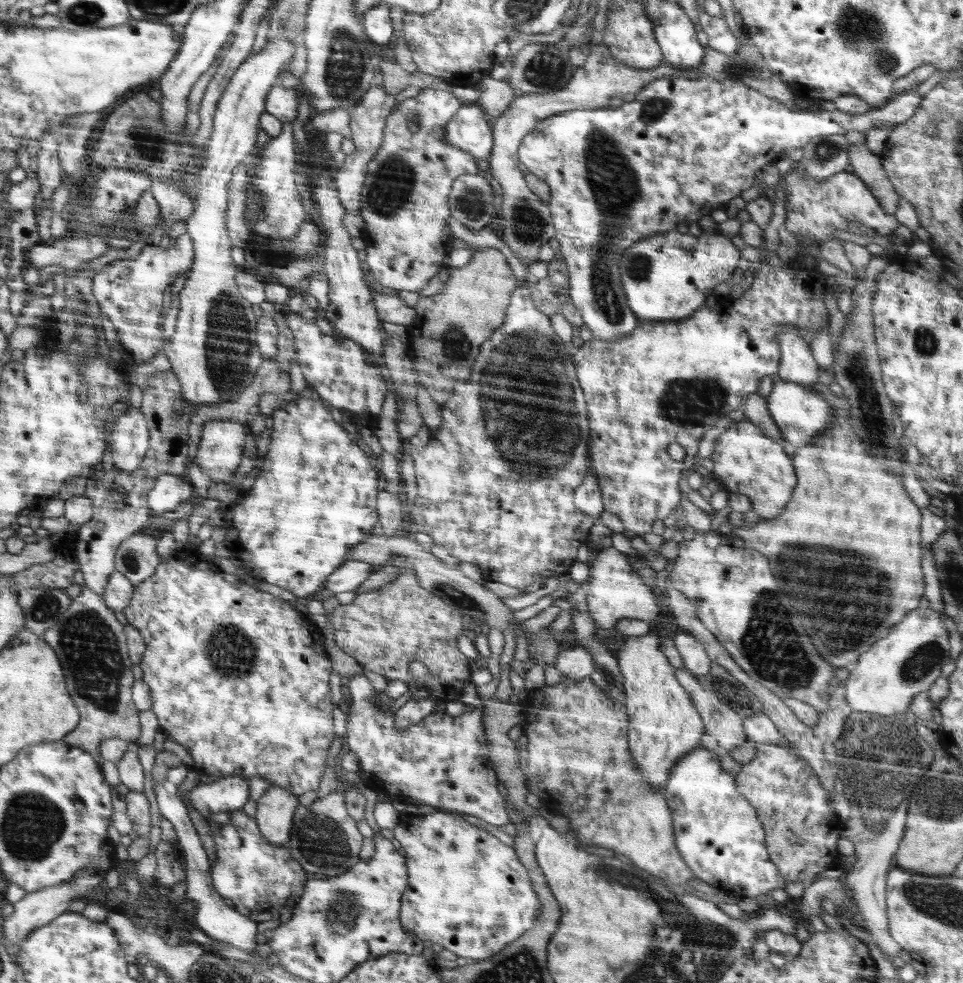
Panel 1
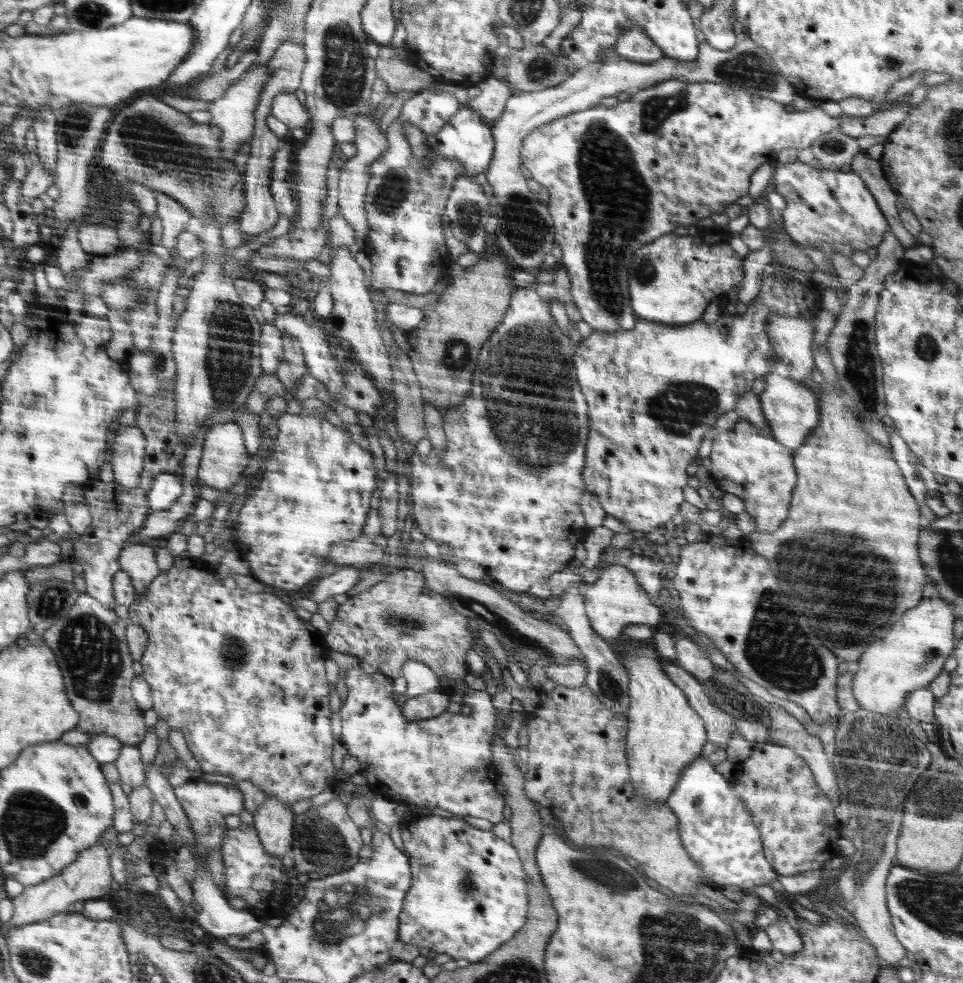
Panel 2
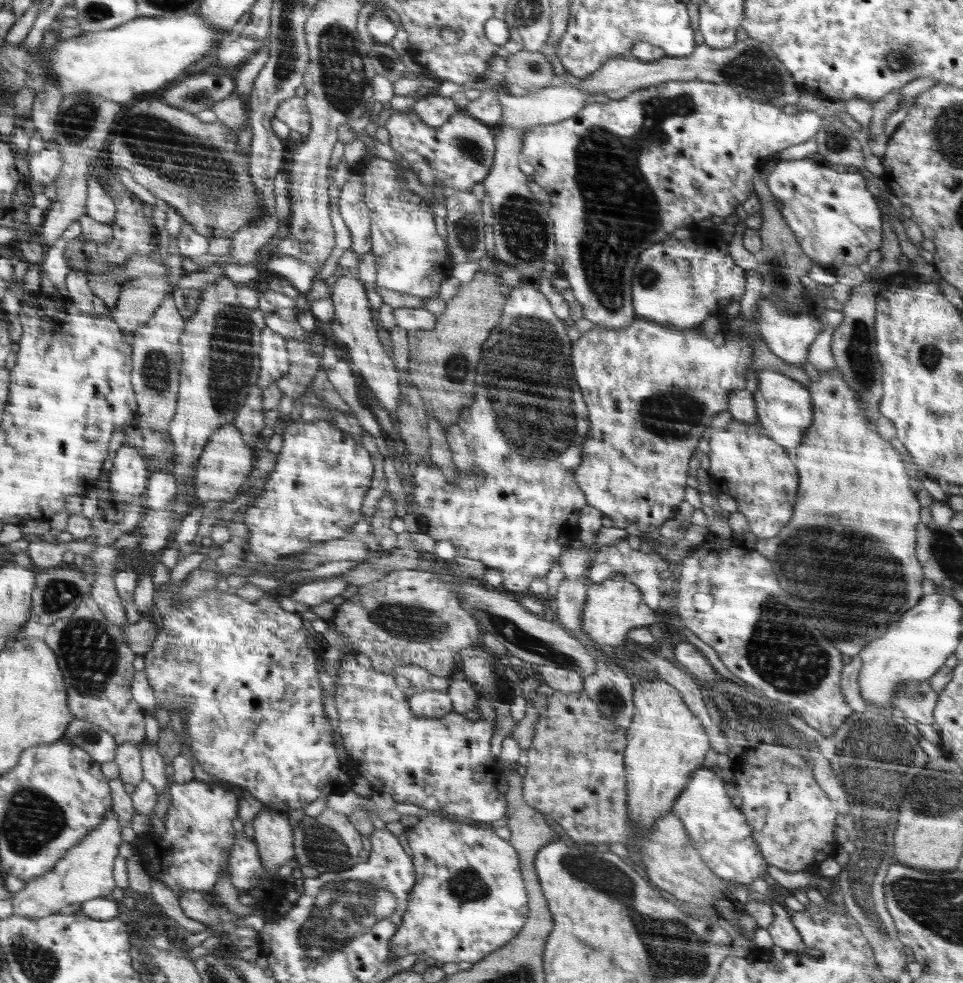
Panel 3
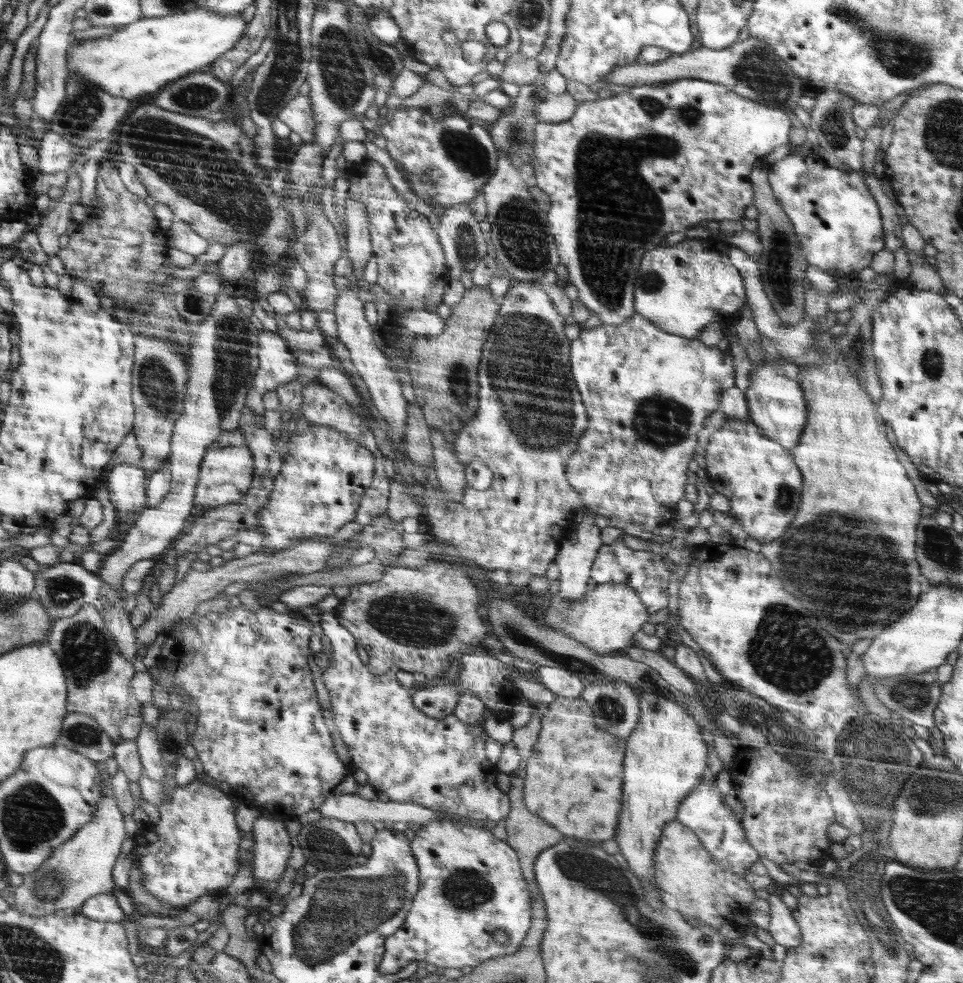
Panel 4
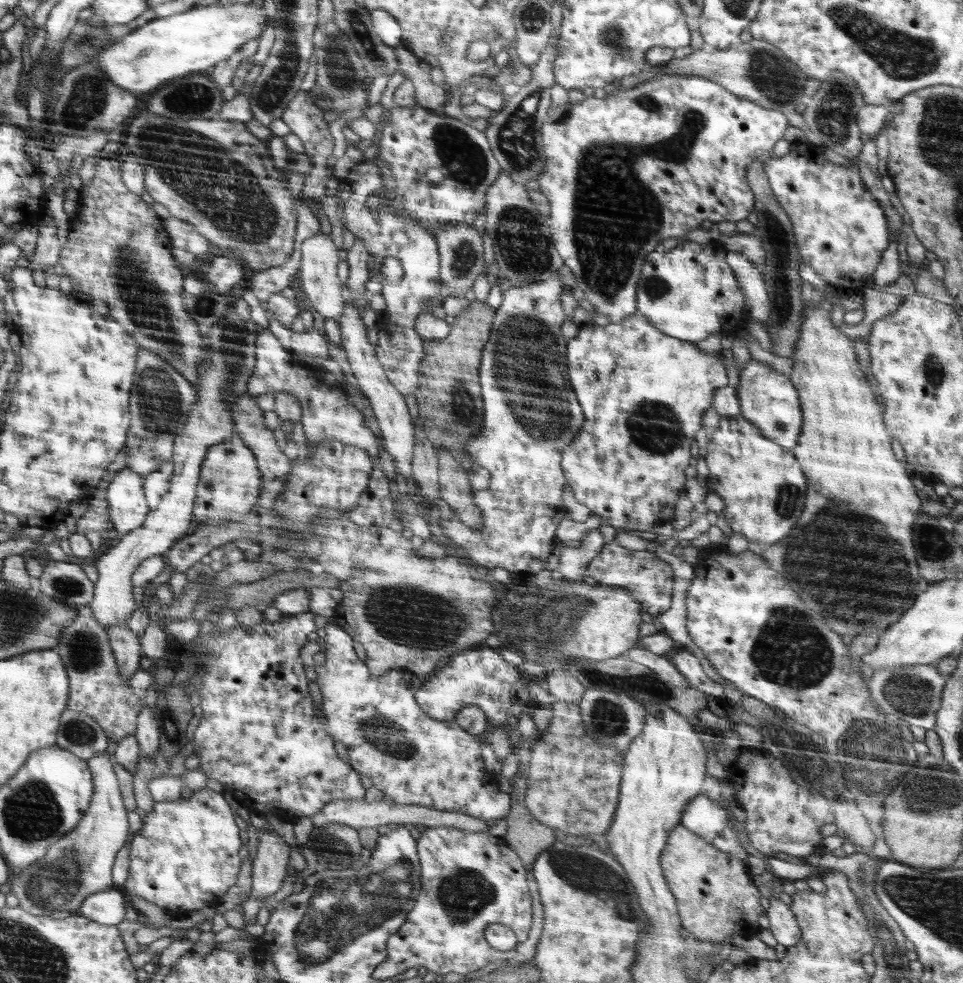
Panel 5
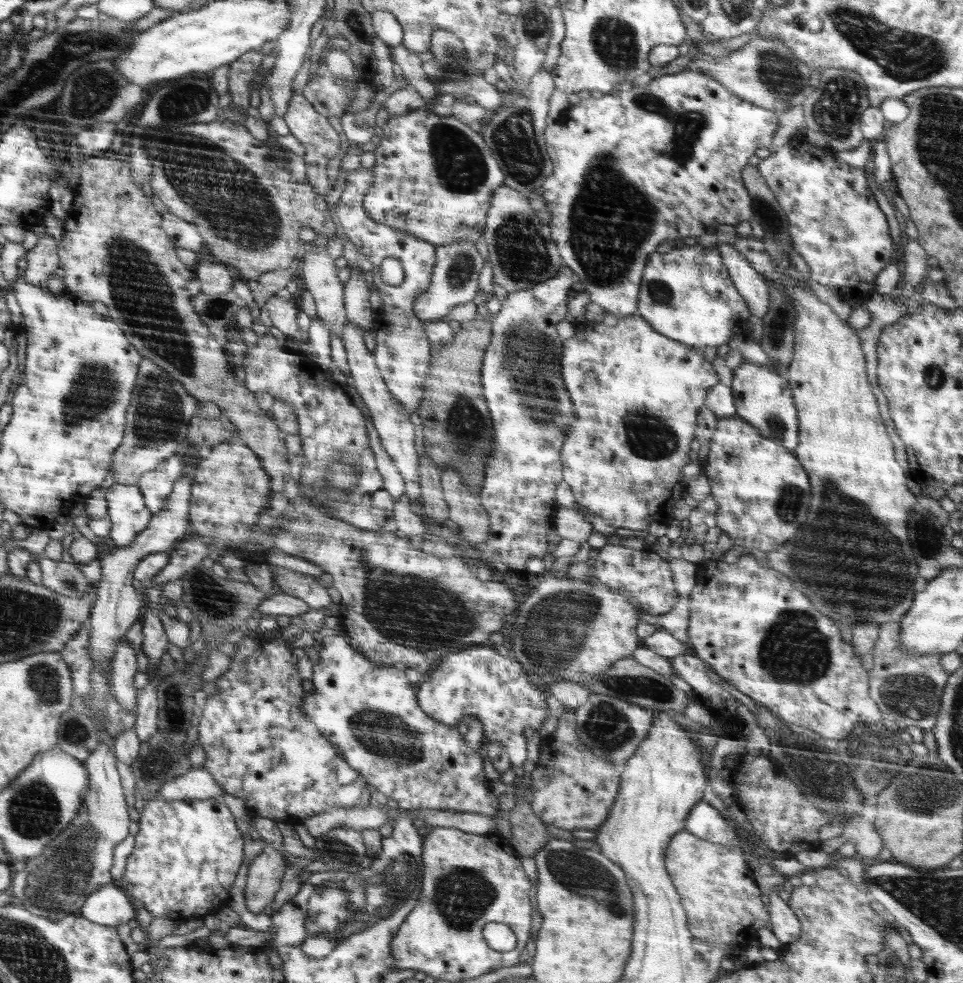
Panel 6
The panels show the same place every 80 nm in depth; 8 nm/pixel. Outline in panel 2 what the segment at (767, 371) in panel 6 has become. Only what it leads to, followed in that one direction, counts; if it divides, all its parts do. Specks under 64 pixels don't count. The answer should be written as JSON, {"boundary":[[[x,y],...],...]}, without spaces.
{"boundary":[[[781,370],[765,374],[766,382],[764,391],[759,395],[762,414],[768,423],[771,436],[783,446],[794,451],[806,442],[808,435],[819,421],[819,397],[804,384],[792,380]]]}

